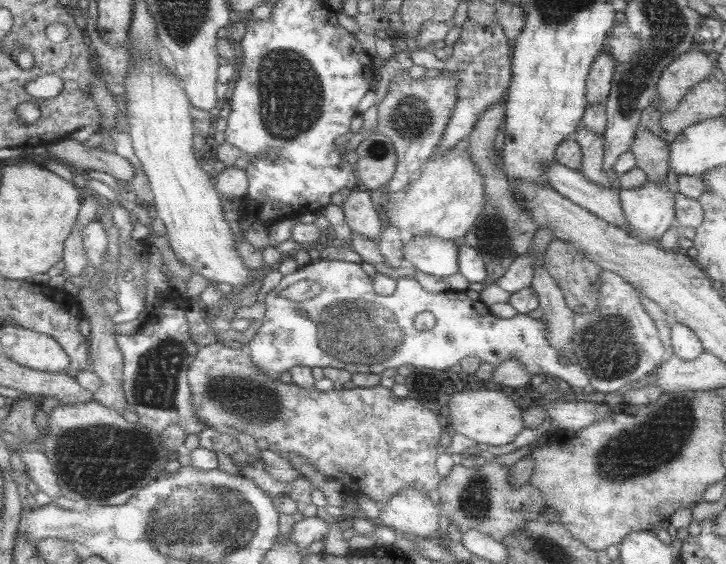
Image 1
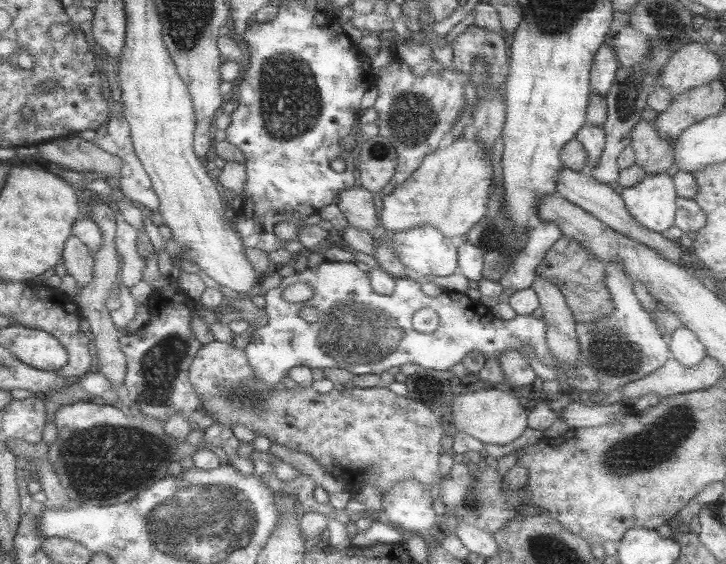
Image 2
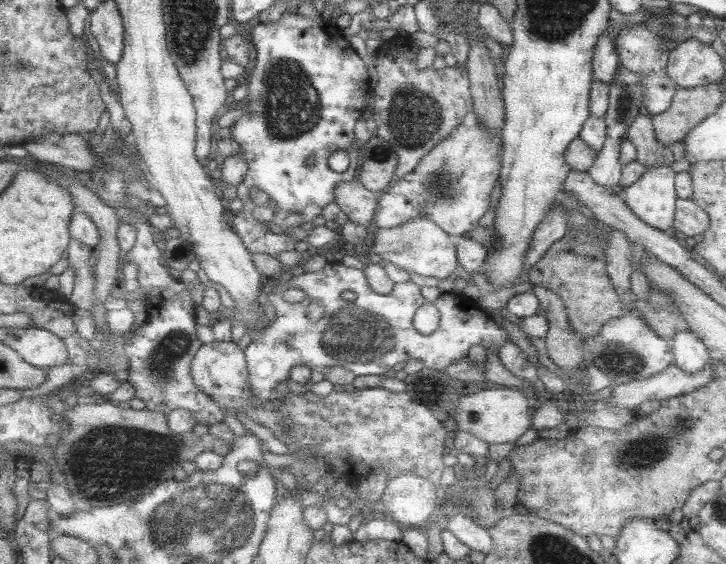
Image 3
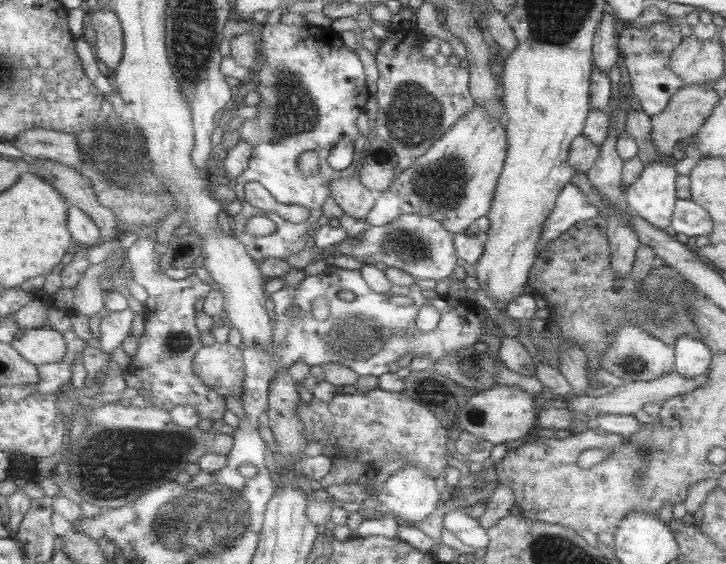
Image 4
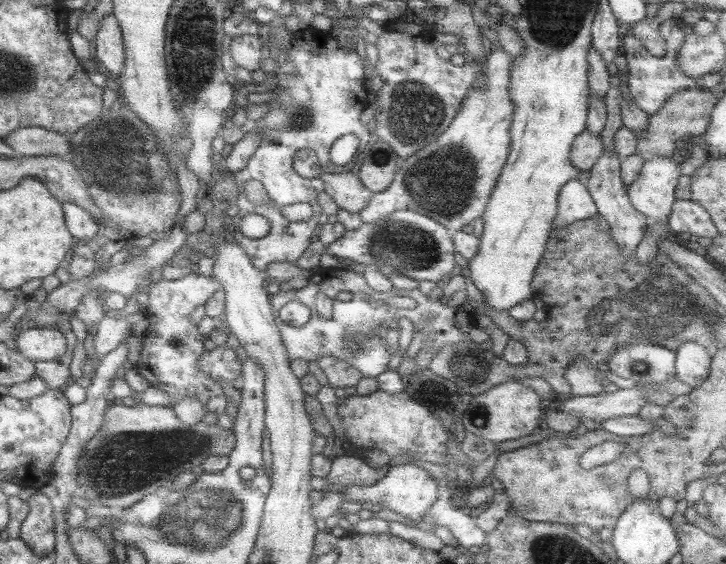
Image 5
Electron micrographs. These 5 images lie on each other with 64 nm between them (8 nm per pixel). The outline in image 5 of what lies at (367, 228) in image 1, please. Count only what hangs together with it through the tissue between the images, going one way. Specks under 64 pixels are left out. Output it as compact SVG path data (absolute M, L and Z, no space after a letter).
M329 172L329 174L321 174L321 178L325 180L325 192L329 196L333 196L333 200L343 208L343 210L349 210L349 212L363 212L369 202L373 200L375 192L369 190L359 174L353 174L353 172Z

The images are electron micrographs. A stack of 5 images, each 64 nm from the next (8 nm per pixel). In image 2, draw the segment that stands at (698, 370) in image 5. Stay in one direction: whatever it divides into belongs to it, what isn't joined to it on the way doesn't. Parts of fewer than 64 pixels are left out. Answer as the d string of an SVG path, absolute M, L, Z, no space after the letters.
M677 328L671 334L669 354L671 360L675 360L683 368L695 368L697 364L703 362L703 358L707 358L703 346L697 342L697 336L685 328Z

